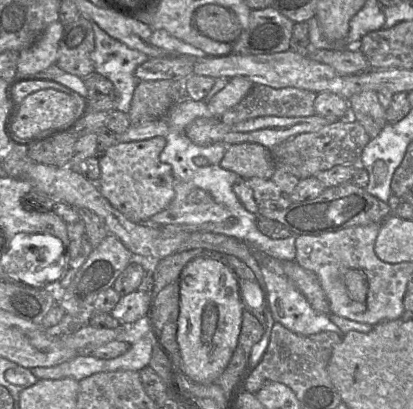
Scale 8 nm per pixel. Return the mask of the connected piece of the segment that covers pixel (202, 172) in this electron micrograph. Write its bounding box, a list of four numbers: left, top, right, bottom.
[144,78,298,260]

